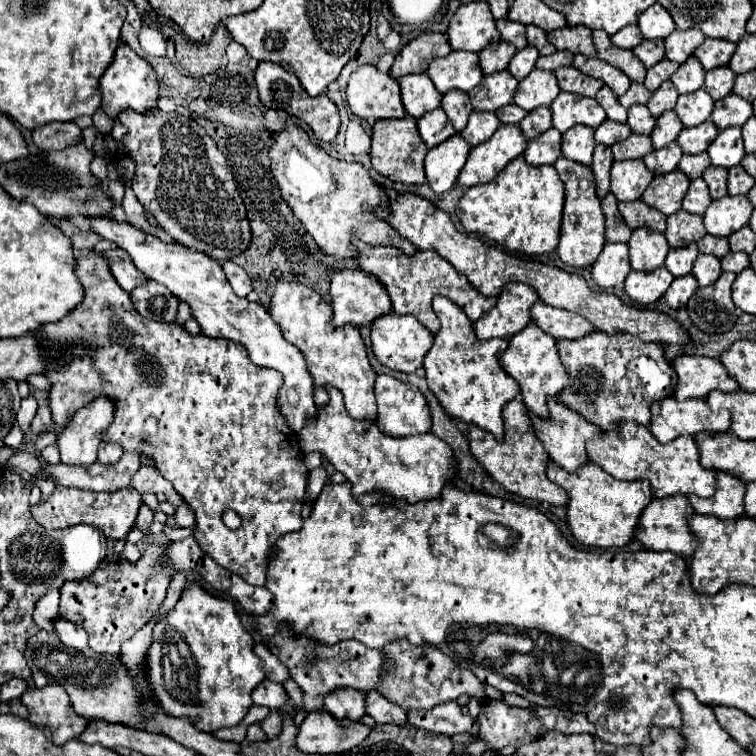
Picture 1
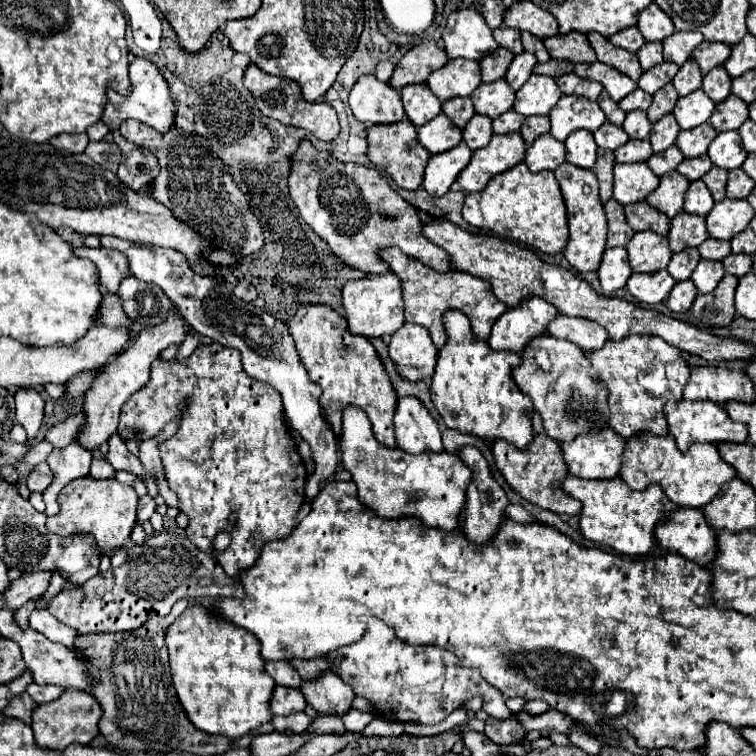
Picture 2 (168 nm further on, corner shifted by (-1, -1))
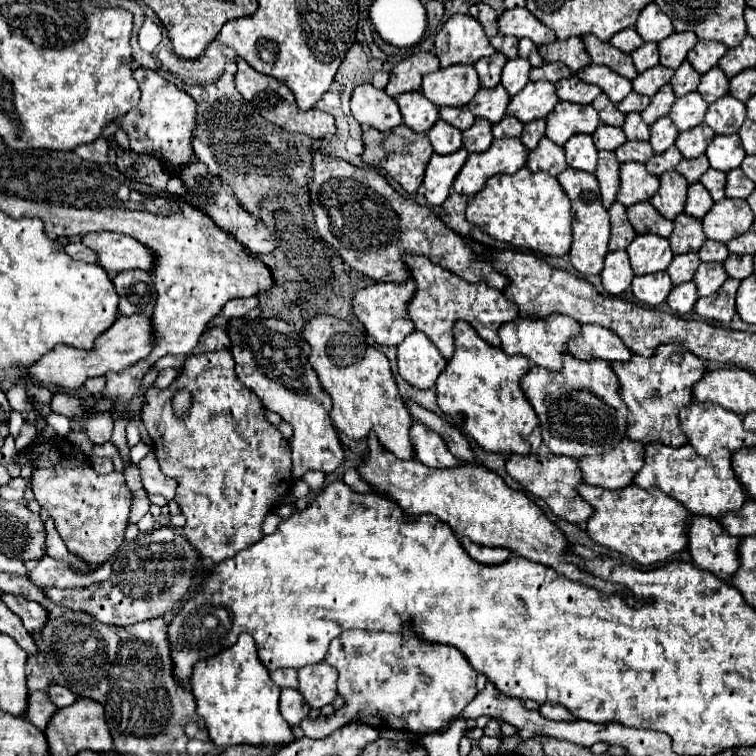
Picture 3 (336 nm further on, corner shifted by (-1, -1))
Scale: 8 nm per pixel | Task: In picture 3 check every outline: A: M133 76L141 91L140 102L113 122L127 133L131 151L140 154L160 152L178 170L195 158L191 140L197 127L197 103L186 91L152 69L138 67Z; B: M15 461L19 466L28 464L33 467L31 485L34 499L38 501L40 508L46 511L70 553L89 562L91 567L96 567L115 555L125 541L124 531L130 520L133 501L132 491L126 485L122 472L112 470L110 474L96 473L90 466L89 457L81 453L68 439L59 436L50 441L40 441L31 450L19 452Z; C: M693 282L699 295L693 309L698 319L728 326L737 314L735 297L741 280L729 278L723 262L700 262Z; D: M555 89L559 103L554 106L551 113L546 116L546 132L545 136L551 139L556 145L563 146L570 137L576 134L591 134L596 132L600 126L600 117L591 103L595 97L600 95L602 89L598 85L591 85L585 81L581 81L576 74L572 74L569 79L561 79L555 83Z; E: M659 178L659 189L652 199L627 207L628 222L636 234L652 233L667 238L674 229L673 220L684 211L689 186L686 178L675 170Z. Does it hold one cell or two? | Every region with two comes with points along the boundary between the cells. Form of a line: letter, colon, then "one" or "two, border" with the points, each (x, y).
A: one
B: one
C: two, border (728, 277), (714, 292), (699, 297)
D: two, border (559, 100), (575, 102), (590, 104)
E: two, border (648, 202), (664, 216), (672, 220)

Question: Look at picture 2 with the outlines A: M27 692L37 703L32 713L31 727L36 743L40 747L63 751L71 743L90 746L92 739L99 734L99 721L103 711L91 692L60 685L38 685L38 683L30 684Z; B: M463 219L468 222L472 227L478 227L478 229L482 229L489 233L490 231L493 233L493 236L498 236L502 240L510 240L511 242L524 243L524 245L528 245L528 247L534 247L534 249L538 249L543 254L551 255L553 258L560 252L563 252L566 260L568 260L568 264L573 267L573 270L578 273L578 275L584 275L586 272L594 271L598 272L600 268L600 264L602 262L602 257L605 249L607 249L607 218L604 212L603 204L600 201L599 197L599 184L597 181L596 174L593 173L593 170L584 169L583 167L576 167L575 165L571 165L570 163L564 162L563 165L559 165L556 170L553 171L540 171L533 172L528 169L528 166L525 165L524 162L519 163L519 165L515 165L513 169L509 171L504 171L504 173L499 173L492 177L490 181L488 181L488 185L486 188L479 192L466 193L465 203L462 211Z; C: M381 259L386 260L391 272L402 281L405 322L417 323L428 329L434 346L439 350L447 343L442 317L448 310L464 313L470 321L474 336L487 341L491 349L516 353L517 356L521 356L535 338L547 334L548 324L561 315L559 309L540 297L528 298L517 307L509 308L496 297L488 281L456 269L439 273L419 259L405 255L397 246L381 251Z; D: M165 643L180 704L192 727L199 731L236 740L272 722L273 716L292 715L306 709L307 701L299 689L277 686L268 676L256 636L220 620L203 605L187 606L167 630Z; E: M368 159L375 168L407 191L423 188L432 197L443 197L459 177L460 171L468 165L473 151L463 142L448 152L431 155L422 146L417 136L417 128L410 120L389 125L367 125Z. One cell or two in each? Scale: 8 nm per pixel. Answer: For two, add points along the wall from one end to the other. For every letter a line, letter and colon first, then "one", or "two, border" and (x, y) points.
A: two, border (65, 688), (57, 699), (37, 705)
B: two, border (553, 172), (566, 210), (568, 237), (563, 251)
C: two, border (509, 308), (493, 323), (487, 340)
D: two, border (277, 686), (272, 691), (269, 700), (269, 709), (273, 715)
E: two, border (431, 155), (425, 164), (421, 187)

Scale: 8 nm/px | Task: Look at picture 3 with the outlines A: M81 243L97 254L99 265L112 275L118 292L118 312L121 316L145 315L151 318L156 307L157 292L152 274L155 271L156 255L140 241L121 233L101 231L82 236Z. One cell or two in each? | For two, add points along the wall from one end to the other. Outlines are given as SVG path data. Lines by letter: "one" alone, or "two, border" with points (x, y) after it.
A: two, border (114, 274), (122, 270), (132, 270), (135, 268), (142, 269), (151, 274)

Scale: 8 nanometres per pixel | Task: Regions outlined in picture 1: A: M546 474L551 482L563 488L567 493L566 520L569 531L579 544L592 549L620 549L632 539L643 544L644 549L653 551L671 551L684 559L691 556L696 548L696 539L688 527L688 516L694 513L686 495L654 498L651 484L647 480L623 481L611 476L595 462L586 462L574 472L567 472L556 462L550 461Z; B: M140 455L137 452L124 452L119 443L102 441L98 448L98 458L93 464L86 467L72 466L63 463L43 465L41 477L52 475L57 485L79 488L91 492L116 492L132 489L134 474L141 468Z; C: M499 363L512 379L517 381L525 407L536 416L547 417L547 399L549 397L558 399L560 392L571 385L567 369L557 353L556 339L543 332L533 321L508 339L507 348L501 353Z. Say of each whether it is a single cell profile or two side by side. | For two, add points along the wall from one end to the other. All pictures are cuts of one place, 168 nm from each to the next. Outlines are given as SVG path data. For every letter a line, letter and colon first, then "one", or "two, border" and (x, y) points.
A: two, border (654, 499), (638, 516), (633, 530), (634, 538)
B: two, border (124, 452), (113, 463), (103, 464), (97, 461)
C: one

